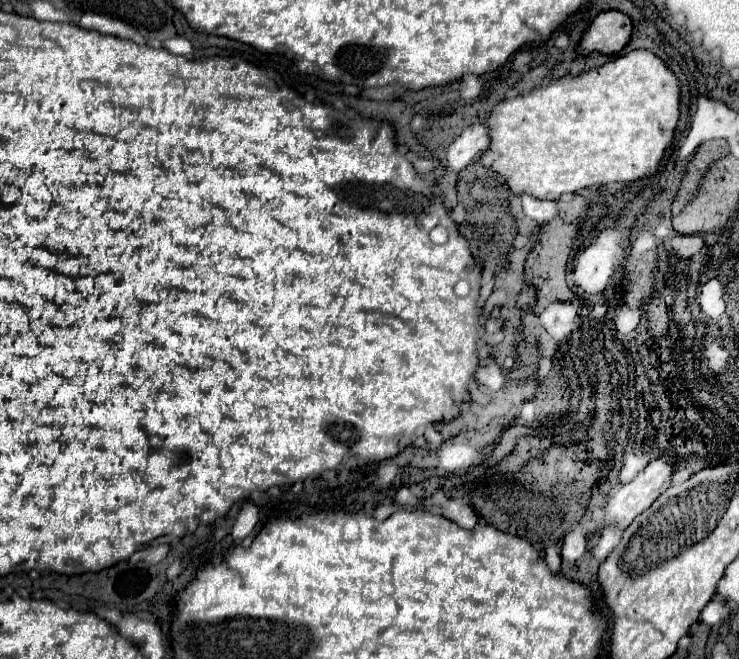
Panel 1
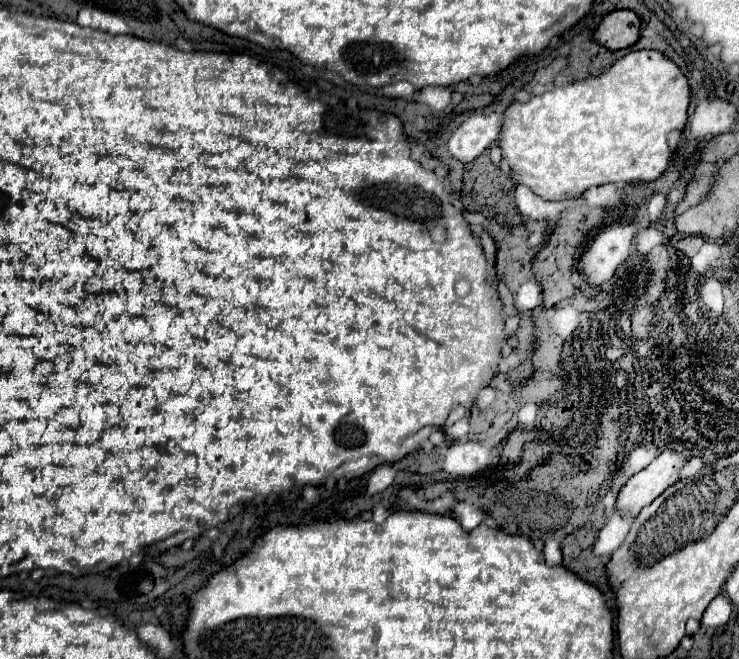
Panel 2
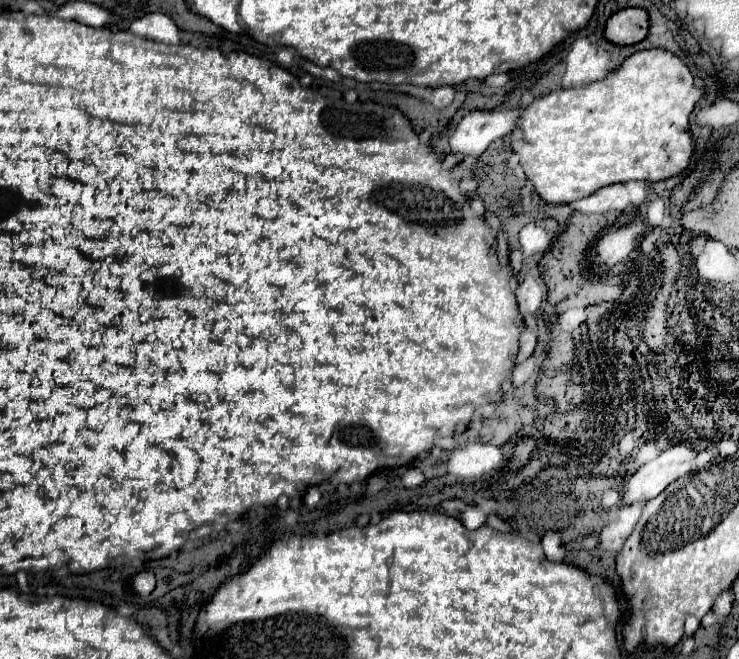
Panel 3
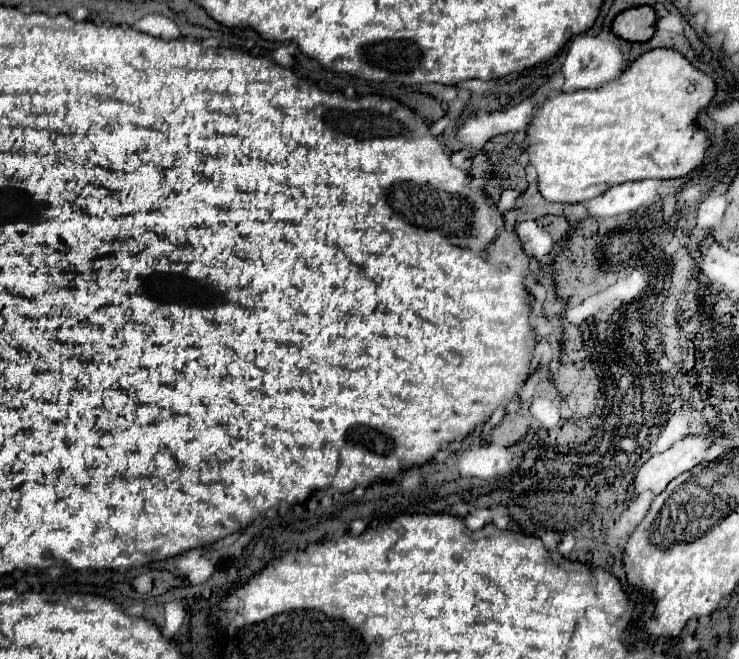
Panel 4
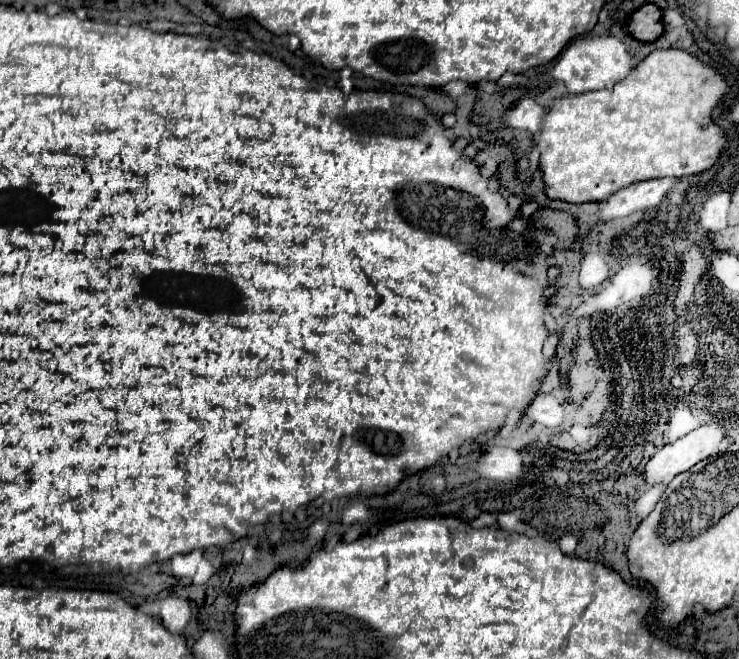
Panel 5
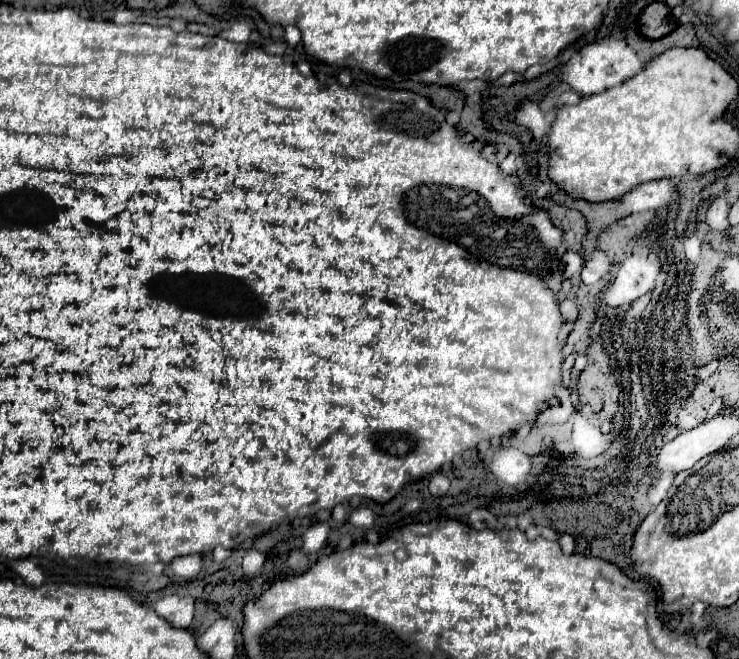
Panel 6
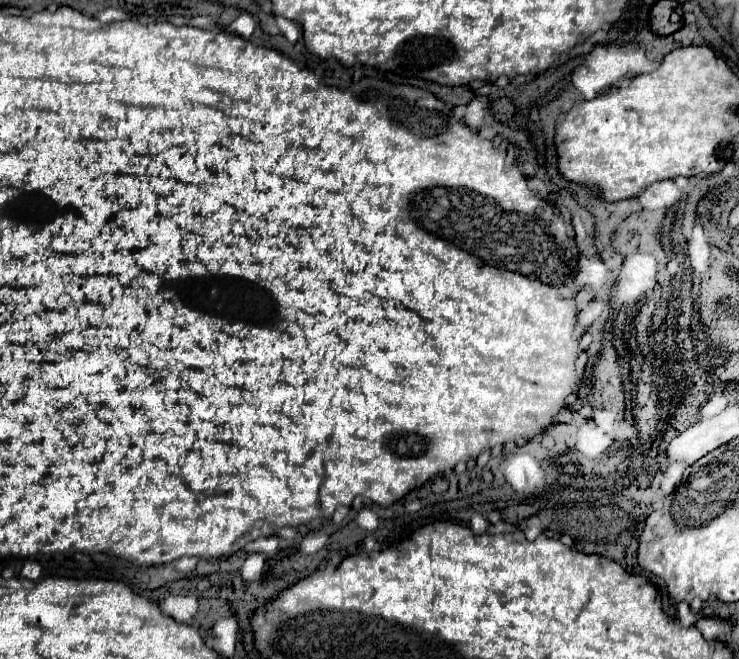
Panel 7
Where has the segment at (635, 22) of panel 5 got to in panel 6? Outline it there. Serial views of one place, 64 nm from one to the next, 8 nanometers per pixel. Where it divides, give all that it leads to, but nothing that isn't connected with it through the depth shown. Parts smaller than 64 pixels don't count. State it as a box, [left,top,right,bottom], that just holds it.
[638,2,676,40]

